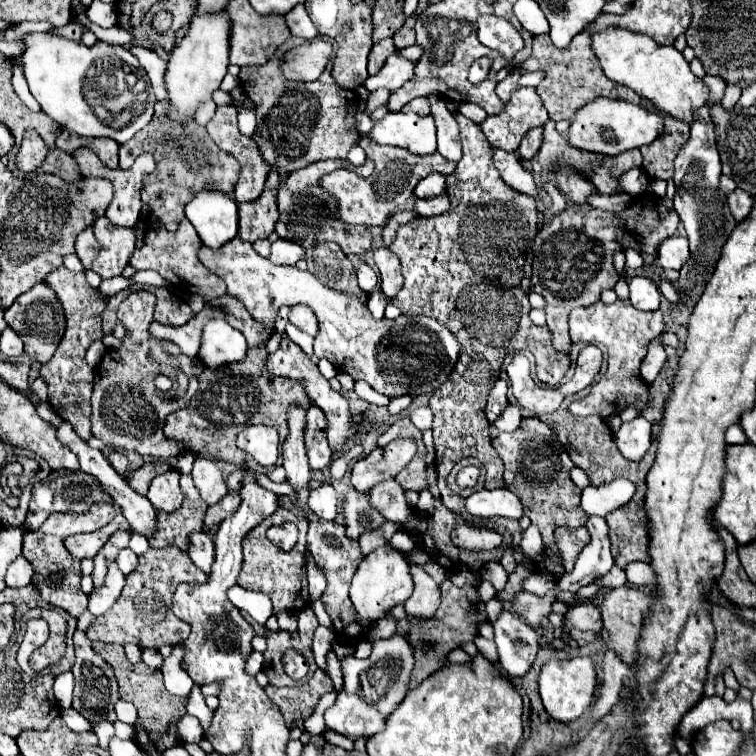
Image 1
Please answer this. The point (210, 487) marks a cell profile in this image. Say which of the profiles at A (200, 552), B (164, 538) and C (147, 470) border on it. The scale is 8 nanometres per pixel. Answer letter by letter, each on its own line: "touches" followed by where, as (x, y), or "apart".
A: apart
B: touches (198, 490)
C: apart

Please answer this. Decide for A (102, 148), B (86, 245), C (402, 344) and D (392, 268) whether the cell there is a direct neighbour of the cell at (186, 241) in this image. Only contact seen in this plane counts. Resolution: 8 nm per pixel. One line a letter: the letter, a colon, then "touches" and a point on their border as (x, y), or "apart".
A: apart
B: apart
C: touches (211, 270)
D: apart

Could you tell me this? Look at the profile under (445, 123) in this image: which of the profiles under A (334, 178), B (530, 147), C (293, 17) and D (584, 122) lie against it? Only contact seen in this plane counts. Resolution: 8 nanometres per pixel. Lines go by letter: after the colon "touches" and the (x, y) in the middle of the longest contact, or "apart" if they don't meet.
A: touches (446, 158)
B: apart
C: apart
D: apart

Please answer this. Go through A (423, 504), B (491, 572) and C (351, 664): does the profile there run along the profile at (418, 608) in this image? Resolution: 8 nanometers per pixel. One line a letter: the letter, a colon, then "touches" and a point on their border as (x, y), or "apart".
A: apart
B: apart
C: apart

